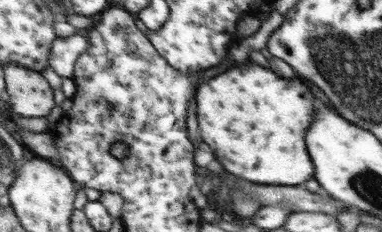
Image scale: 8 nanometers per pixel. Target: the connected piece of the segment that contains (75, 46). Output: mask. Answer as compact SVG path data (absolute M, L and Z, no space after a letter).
M85 32L67 38L58 37L52 49L50 66L60 76L73 79L77 62L85 51L92 48L90 45L92 41Z

